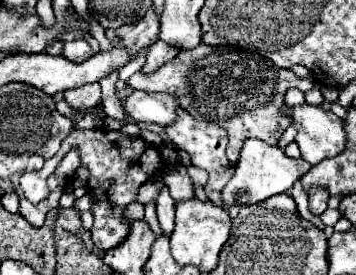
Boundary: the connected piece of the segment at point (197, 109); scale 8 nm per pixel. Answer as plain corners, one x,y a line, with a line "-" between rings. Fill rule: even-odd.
200,43
194,51
178,53
170,63
160,67
154,75
134,73
126,85
140,91
162,91
180,99
180,107
194,119
206,119
224,127
228,134
226,156
230,163
240,157
242,143
250,137
276,145
292,119
284,111
284,95
290,87
310,91
318,83
312,77
300,79
292,69
274,67
266,57
238,47
210,47

